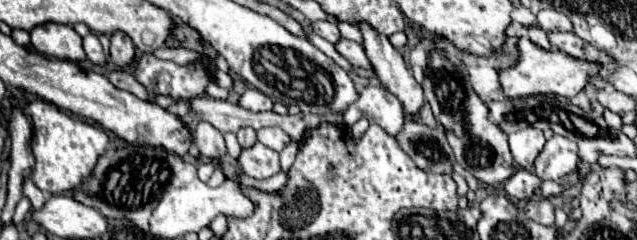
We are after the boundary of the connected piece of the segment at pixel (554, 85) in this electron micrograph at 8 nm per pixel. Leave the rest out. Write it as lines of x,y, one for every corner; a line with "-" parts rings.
520,38
520,62
514,68
500,72
502,90
508,98
528,98
538,94
554,94
562,98
574,98
580,90
592,86
600,78
600,64
568,56
560,50
544,50
528,38

